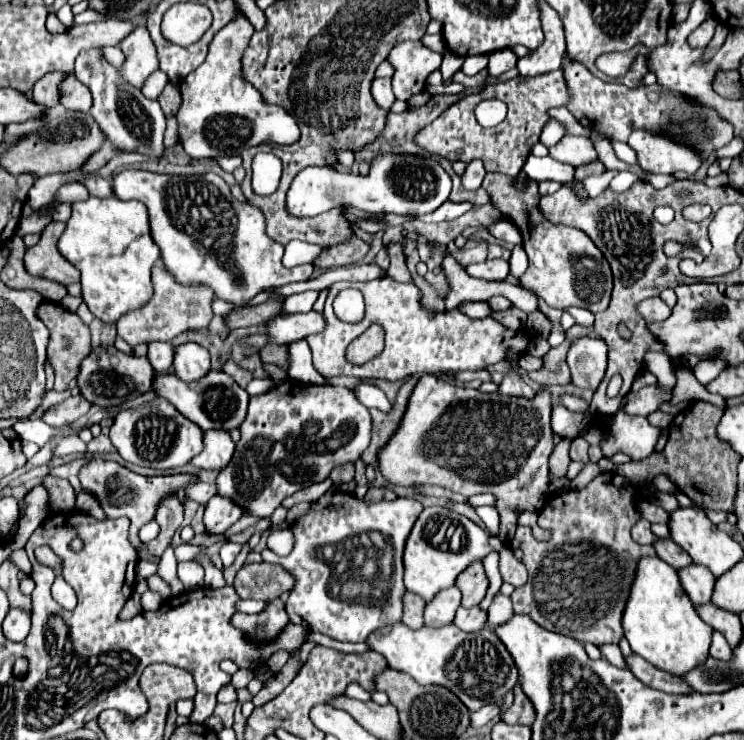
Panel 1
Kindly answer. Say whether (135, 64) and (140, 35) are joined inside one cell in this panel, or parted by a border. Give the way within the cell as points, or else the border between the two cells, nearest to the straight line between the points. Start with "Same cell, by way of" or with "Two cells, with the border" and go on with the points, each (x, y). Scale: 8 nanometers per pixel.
Same cell, by way of (138, 50)

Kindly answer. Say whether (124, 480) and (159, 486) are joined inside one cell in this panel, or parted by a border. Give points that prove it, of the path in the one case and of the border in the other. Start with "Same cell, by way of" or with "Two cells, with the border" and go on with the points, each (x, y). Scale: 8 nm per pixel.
Same cell, by way of (157, 487)

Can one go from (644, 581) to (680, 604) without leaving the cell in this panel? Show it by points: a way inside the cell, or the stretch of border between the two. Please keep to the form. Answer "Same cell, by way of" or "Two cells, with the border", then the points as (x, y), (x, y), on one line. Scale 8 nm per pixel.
Same cell, by way of (663, 592)

